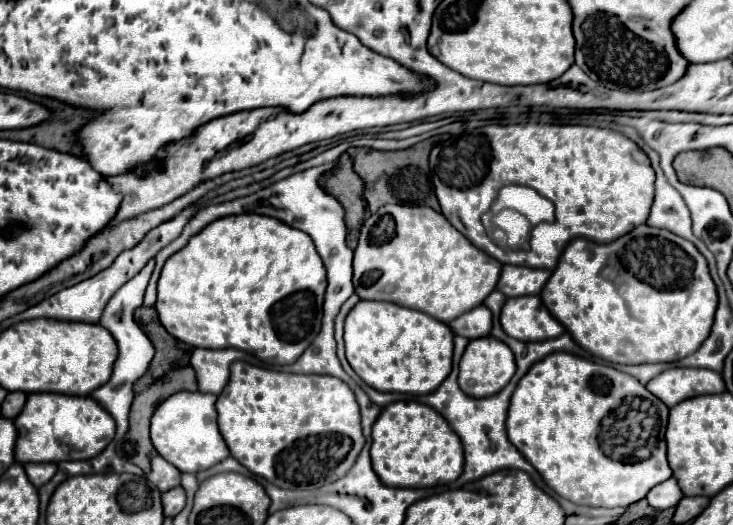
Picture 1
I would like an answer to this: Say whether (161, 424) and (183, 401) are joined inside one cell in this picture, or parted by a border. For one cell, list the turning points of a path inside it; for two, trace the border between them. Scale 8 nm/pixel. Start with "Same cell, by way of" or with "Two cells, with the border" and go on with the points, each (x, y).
Same cell, by way of (173, 413)

